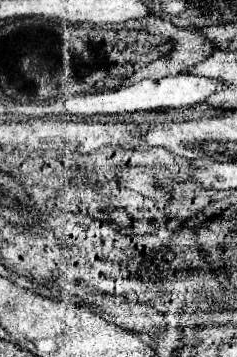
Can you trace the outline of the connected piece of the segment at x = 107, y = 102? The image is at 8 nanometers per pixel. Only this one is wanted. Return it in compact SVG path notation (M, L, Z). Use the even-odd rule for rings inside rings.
M171 75L159 81L143 79L129 87L111 89L103 93L87 93L87 117L93 115L119 115L119 113L137 113L137 111L157 111L169 107L189 107L199 103L201 99L213 95L221 87L221 81L207 77L191 77L191 75Z

